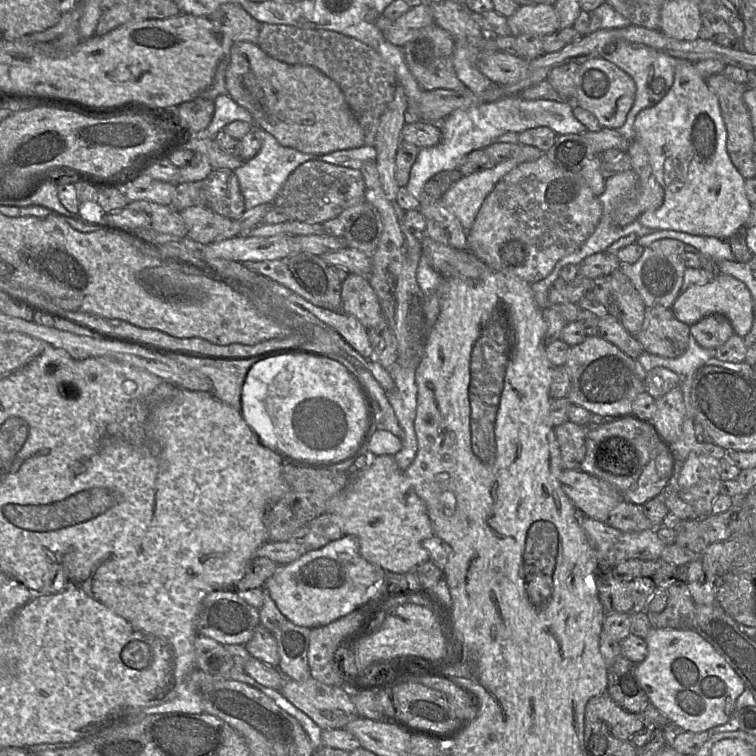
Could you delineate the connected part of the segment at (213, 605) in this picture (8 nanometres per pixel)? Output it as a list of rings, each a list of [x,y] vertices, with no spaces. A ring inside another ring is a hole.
[[[233,589],[216,590],[202,601],[195,621],[197,635],[214,639],[222,645],[245,645],[260,624],[259,609],[248,604]]]

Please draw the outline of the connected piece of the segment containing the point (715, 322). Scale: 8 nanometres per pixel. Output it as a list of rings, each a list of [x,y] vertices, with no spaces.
[[[711,314],[690,326],[690,335],[703,348],[715,350],[733,334],[733,327],[727,317]]]

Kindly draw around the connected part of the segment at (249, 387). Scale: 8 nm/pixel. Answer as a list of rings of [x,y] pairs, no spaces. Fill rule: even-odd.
[[[293,351],[265,358],[249,369],[242,386],[241,414],[260,442],[274,451],[277,451],[277,437],[266,411],[267,390],[274,377],[296,354],[304,354],[305,358],[309,354],[312,356],[312,353]]]

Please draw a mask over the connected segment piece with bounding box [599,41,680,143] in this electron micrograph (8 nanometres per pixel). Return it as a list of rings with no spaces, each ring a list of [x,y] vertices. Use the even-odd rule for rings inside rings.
[[[626,41],[617,42],[607,46],[599,56],[615,64],[621,70],[626,72],[635,82],[636,94],[634,103],[627,115],[625,123],[617,129],[617,131],[631,143],[635,138],[634,122],[637,115],[642,110],[656,105],[664,98],[673,85],[675,67],[680,59],[673,58],[652,48]],[[658,78],[663,79],[665,83],[665,88],[662,92],[654,92],[652,89],[653,82]]]

